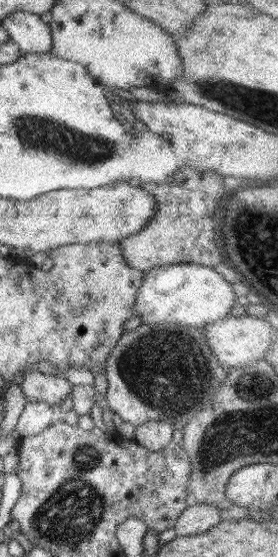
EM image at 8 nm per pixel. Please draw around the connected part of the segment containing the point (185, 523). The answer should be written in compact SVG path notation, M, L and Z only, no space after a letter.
M193 503L178 516L174 531L178 536L198 535L221 522L217 505Z

